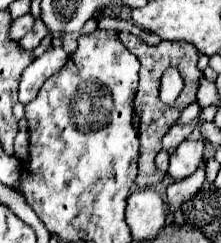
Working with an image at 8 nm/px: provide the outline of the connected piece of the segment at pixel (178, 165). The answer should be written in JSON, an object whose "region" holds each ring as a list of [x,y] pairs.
{"region":[[[184,140],[176,152],[170,156],[170,168],[168,174],[174,180],[182,180],[186,176],[190,176],[196,166],[202,162],[204,158],[204,142],[200,140]]]}

